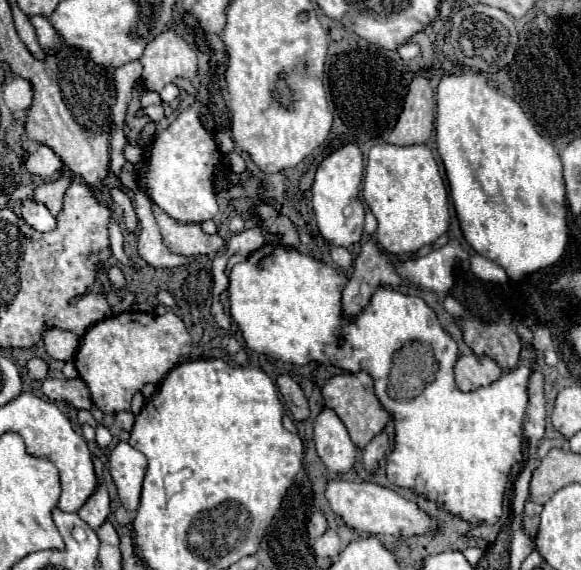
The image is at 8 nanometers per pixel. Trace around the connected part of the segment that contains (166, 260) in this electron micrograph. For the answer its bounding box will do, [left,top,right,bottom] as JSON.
[134,191,194,267]

